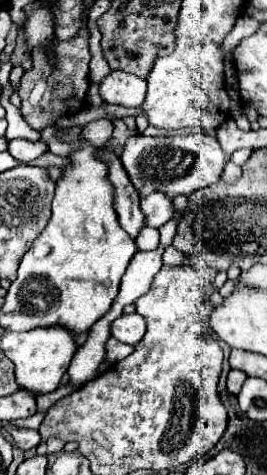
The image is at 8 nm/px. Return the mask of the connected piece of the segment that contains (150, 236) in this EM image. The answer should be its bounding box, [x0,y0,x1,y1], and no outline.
[136,227,160,251]

